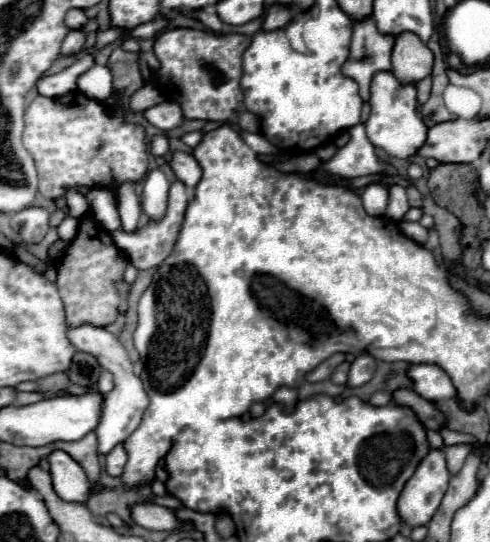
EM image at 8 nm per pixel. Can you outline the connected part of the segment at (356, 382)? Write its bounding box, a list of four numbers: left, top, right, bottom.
[349,353,375,387]

